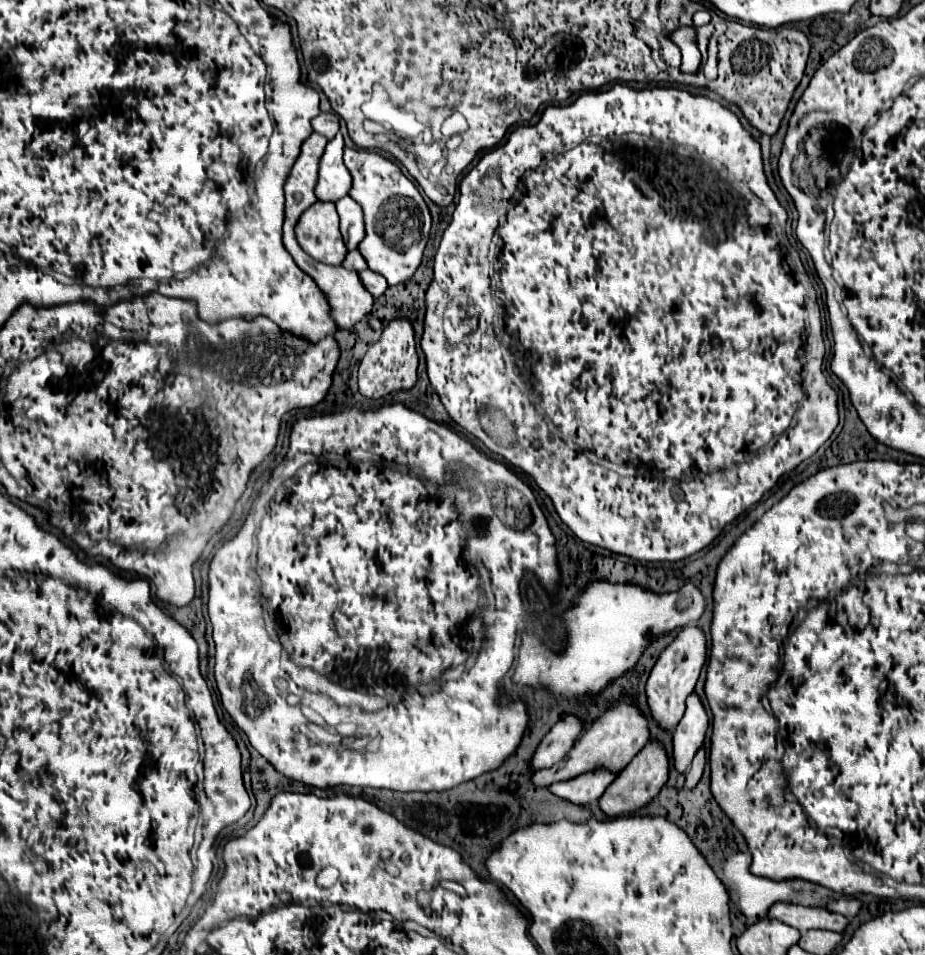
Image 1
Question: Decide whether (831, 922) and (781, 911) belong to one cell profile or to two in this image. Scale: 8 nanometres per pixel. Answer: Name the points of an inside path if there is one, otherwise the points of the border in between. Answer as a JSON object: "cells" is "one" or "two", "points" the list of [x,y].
{"cells":"one","points":[[806,913]]}

